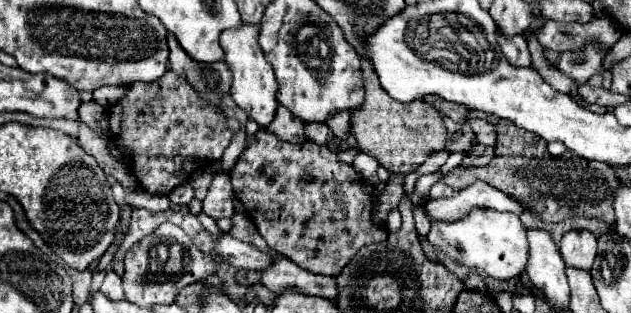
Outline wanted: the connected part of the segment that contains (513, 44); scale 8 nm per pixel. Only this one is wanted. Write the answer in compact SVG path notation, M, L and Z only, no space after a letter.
M496 33L496 39L498 39L498 45L500 45L504 57L512 65L522 65L522 67L532 65L528 45L526 45L526 37L522 33L514 35L514 37L506 37L504 33Z

